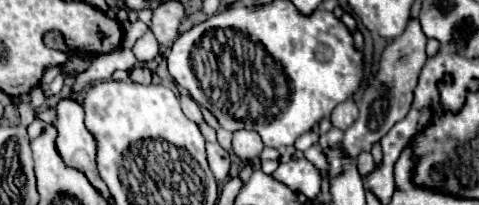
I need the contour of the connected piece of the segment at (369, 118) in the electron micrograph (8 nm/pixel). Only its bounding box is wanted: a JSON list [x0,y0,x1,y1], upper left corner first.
[342,19,428,161]

